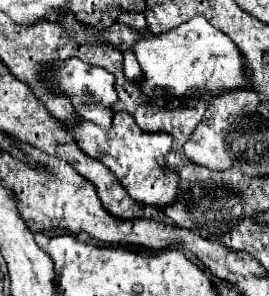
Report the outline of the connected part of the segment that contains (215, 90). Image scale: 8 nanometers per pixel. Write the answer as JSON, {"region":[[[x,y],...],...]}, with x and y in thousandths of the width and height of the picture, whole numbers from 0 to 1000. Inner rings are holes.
{"region":[[[725,54],[703,74],[673,81],[658,101],[636,101],[621,115],[576,122],[561,108],[546,115],[509,115],[502,101],[487,101],[465,81],[420,81],[413,95],[398,95],[390,108],[368,108],[368,128],[413,142],[428,162],[442,169],[472,169],[487,162],[509,182],[509,203],[546,257],[546,277],[528,277],[528,311],[539,311],[561,338],[591,331],[580,297],[628,297],[643,318],[658,324],[688,324],[688,331],[755,331],[755,324],[814,324],[814,318],[844,318],[866,304],[911,304],[933,297],[933,270],[926,270],[926,243],[918,243],[918,216],[911,196],[896,182],[896,169],[807,95],[792,95],[755,54]]]}

